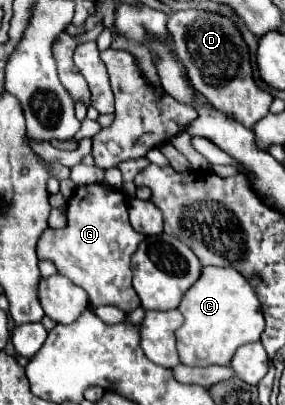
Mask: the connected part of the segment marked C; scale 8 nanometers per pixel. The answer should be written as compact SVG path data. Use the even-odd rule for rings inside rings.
M201 267L199 279L183 295L177 309L185 317L183 325L175 331L179 361L189 367L229 365L237 347L259 341L265 329L259 299L235 269Z

